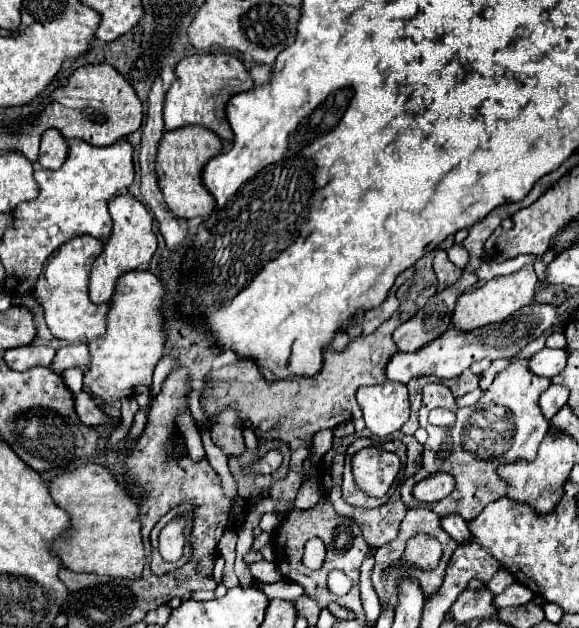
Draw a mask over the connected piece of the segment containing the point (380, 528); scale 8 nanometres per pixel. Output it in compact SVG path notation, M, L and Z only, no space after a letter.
M395 491L393 497L377 509L351 507L343 499L341 499L341 503L343 503L343 507L339 513L357 521L357 525L361 527L363 537L369 543L369 547L377 547L377 545L383 545L387 541L393 541L397 537L399 523L407 513L407 507L401 501L399 491Z

